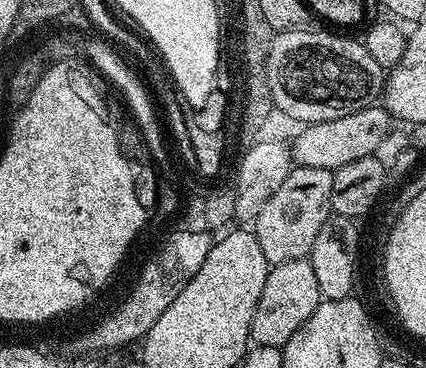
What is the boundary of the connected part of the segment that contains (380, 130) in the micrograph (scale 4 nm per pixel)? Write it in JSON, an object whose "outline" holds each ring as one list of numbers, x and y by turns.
{"outline":[[378,103,360,111,352,111,352,115,344,115,344,119,307,124,299,128,302,130,298,138,292,142,293,160,304,167,324,167,333,171,344,167,344,163,356,163,356,159,373,157,379,152,377,149,381,147,382,140,389,135,390,124,390,112]]}

